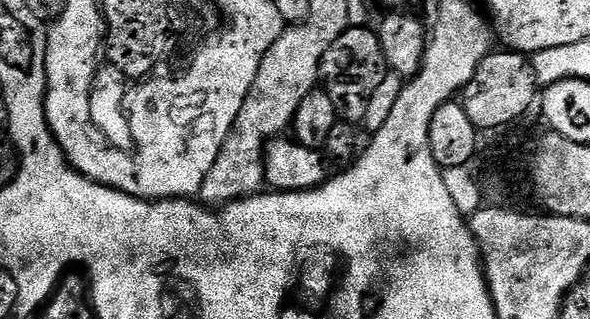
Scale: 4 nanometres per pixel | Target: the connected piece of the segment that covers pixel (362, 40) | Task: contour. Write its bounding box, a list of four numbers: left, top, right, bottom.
[319,25,389,123]

